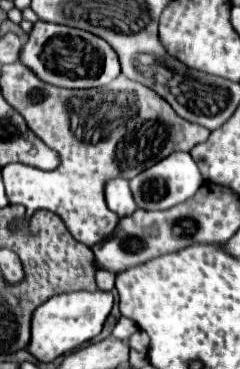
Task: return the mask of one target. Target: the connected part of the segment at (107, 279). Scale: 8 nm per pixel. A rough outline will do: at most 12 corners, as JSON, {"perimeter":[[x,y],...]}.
{"perimeter":[[96,272],[98,290],[110,292],[114,288],[114,274]]}

